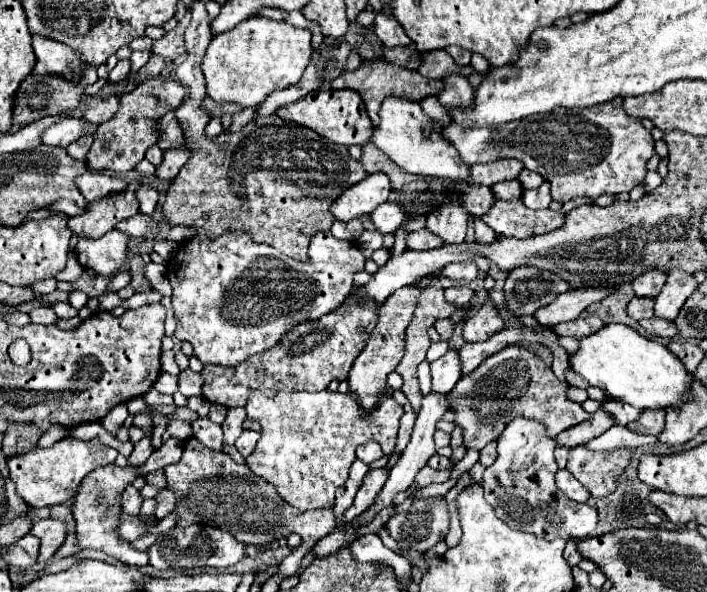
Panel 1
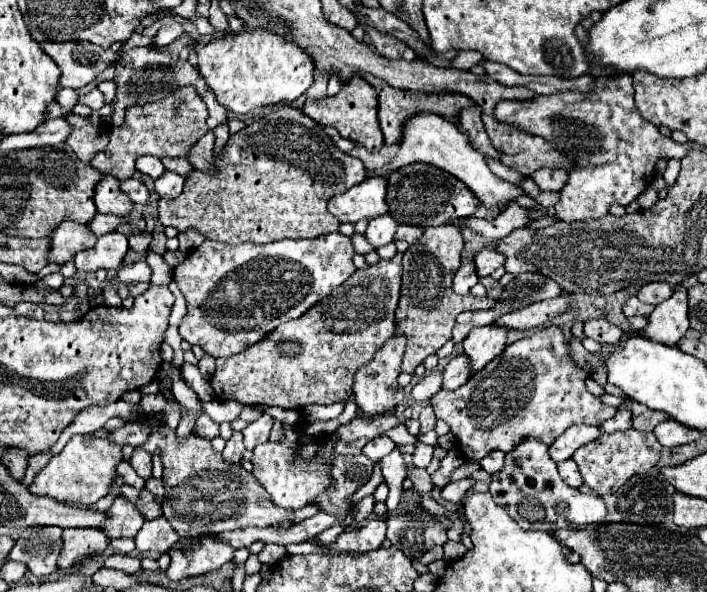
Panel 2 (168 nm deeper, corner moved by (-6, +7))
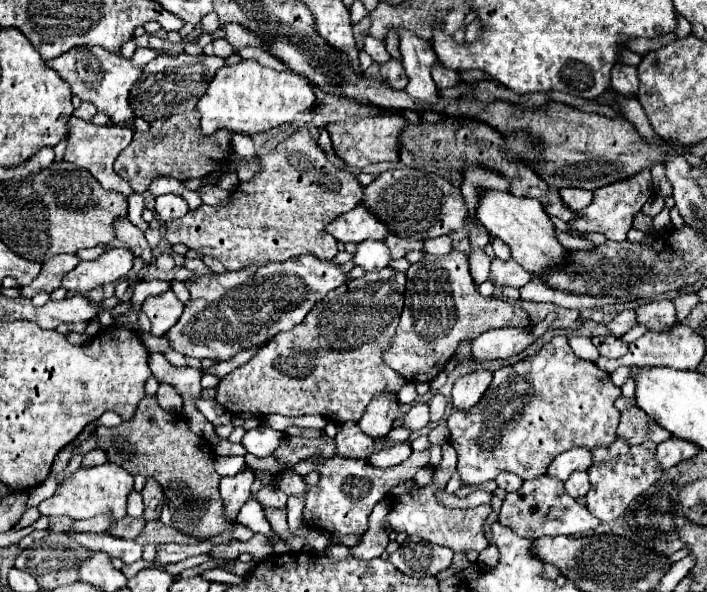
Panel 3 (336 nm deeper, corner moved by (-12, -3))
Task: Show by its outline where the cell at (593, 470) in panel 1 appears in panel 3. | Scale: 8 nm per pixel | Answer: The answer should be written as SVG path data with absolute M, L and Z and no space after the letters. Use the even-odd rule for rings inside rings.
M644 442L638 446L630 446L628 454L620 454L612 460L592 464L588 468L588 478L590 478L590 492L586 496L586 508L600 518L602 522L612 522L622 512L628 508L628 504L640 496L644 490L648 490L660 476L662 476L662 466L656 462L656 444L654 442Z

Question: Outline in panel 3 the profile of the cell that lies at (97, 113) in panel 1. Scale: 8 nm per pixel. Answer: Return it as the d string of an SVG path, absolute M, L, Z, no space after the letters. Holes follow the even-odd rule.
M82 102L82 106L74 110L74 114L76 114L78 118L86 120L86 122L92 122L92 118L96 116L96 112L98 112L98 110L96 110L96 106L94 106L94 104L90 104L90 102Z

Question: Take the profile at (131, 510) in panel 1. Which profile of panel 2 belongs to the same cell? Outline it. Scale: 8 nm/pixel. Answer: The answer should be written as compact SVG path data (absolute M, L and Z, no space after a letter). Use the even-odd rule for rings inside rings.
M116 498L114 504L106 510L106 520L98 526L100 530L106 532L110 540L114 538L134 538L138 530L142 528L144 518L138 514L132 502L126 498Z

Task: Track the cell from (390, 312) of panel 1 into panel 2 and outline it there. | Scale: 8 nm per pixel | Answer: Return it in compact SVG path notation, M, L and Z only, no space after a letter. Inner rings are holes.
M392 336L384 348L380 348L374 356L372 362L362 366L358 374L354 377L354 396L358 410L365 416L378 416L384 412L394 410L402 400L404 400L404 388L398 384L398 374L400 374L400 364L404 356L404 346L406 338L402 336Z

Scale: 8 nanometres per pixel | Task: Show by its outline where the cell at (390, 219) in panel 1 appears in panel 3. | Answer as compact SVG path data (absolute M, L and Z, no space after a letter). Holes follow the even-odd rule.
M364 240L358 244L354 264L366 270L382 270L390 262L390 248L384 240Z

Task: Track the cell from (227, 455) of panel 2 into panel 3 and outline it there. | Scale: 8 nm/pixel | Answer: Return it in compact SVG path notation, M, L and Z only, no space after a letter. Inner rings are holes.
M250 468L234 474L234 476L224 476L220 480L220 496L226 506L226 516L236 518L240 508L246 504L250 498L250 486L252 486L254 474Z

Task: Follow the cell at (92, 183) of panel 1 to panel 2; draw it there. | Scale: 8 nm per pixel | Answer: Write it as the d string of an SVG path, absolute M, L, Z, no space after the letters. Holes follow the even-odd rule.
M106 174L100 184L96 186L94 196L96 208L100 214L114 214L114 216L130 216L132 214L132 202L130 198L120 190L118 178Z

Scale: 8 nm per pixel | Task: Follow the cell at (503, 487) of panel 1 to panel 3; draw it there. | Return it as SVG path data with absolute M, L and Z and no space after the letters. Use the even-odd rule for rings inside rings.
M550 474L524 480L524 484L516 492L506 494L506 498L502 500L498 520L500 524L514 530L518 536L530 538L530 540L536 540L542 536L560 536L560 534L576 536L586 530L594 530L600 524L600 520L592 516L586 506L578 504L572 496L568 496L568 492L564 490L564 484Z

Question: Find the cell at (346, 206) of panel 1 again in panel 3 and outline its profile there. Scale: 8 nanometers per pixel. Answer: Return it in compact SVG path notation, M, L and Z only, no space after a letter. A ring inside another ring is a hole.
M358 204L352 208L352 212L346 212L332 220L326 228L328 234L332 234L338 242L364 242L364 240L384 240L388 236L386 226L372 214L364 204Z

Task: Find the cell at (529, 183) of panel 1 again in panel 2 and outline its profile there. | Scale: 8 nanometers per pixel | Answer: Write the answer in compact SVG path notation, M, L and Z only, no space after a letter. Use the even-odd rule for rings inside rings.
M542 168L542 170L534 172L532 178L538 184L538 188L552 190L552 192L560 192L562 186L566 186L566 182L568 182L564 170L548 170L548 168Z

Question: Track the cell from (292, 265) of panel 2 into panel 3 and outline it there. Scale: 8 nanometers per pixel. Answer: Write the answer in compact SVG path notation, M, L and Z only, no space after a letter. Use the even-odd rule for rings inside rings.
M300 254L286 262L268 262L264 266L248 264L246 268L236 272L194 274L192 280L184 282L190 292L190 300L186 302L184 314L180 316L176 326L172 326L166 332L166 336L172 348L184 356L226 362L232 360L242 350L250 350L252 346L264 346L278 332L292 330L296 324L304 320L304 316L314 308L316 302L320 302L328 292L346 284L346 280L348 276L340 264L336 264L334 260L320 260L312 254Z

